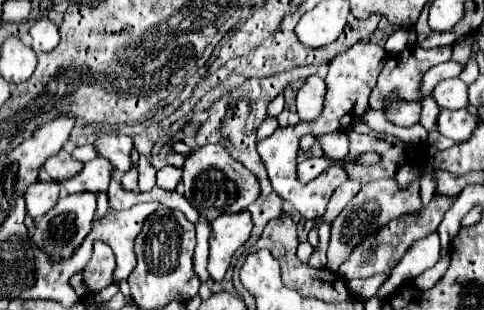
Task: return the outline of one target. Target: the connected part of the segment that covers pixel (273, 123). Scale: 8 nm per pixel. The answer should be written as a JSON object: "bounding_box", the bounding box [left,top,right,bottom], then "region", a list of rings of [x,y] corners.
{"bounding_box":[258,117,278,141],"region":[[[266,117],[266,119],[262,121],[260,129],[258,129],[258,141],[262,141],[262,139],[264,139],[264,137],[268,137],[268,135],[272,135],[276,127],[278,127],[276,117]]]}

